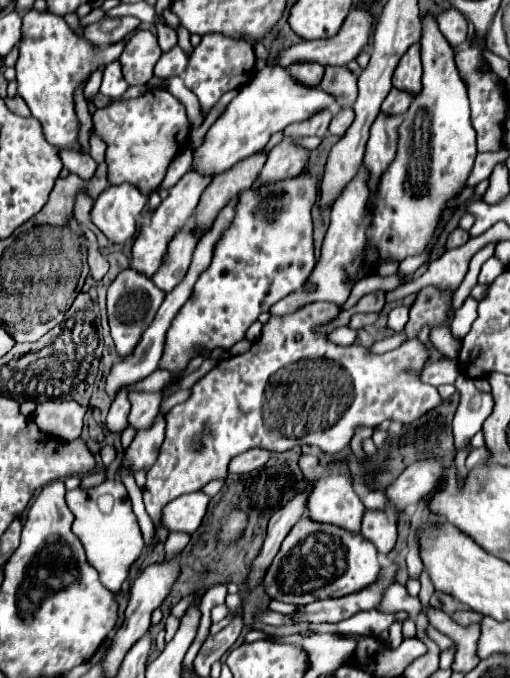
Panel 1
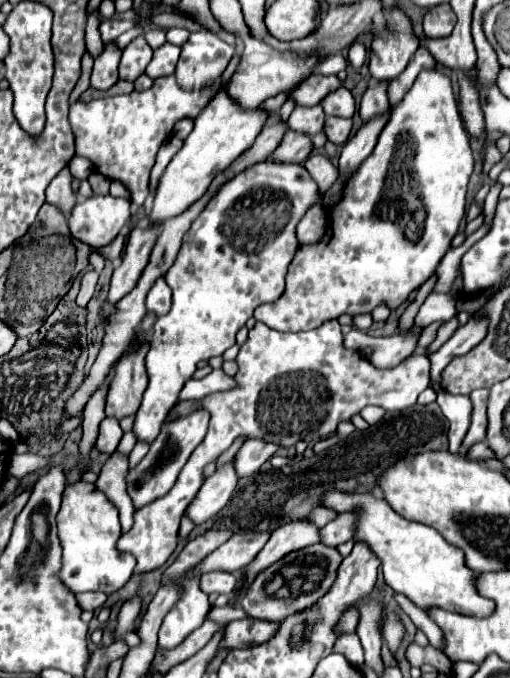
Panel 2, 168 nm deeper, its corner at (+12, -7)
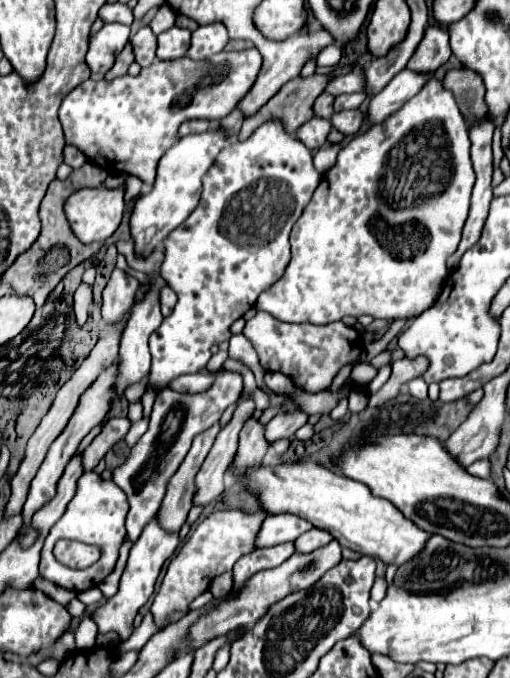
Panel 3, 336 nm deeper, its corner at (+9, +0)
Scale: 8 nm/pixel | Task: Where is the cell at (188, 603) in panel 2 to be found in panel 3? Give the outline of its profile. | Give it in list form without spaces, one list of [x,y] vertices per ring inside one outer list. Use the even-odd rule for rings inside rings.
[[[213,511],[209,517],[205,517],[193,533],[189,533],[187,541],[183,543],[181,551],[171,559],[165,579],[159,587],[159,593],[153,599],[151,613],[155,615],[155,621],[159,625],[165,625],[167,615],[173,611],[189,611],[189,603],[201,595],[209,581],[213,581],[217,575],[231,571],[239,557],[251,553],[255,549],[255,533],[259,533],[259,525],[263,523],[267,515],[257,513],[245,513],[245,511]]]

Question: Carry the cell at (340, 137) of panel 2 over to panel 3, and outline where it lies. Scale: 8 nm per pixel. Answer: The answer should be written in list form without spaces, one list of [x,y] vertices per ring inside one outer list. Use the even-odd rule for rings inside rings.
[[[353,109],[353,111],[341,111],[341,113],[335,113],[331,117],[331,123],[337,131],[341,131],[343,135],[347,137],[353,137],[355,133],[359,133],[361,125],[363,125],[363,119],[365,115],[359,111],[359,109]]]

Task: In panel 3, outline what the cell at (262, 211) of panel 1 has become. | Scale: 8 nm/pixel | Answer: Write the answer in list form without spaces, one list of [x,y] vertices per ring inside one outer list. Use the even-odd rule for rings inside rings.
[[[277,119],[265,121],[245,141],[231,141],[229,147],[219,153],[219,157],[215,159],[215,163],[211,165],[211,169],[207,171],[207,175],[203,179],[203,191],[201,191],[201,199],[199,199],[197,209],[187,217],[187,221],[183,221],[183,225],[179,225],[179,229],[171,231],[167,235],[167,241],[165,241],[165,259],[163,259],[163,265],[161,265],[161,277],[175,291],[177,305],[175,305],[173,313],[163,319],[161,327],[157,331],[153,331],[151,337],[149,337],[149,347],[151,347],[151,355],[153,355],[149,385],[157,387],[161,391],[163,387],[167,387],[167,383],[171,379],[175,379],[179,375],[185,375],[185,373],[197,373],[199,369],[203,369],[207,365],[209,357],[211,357],[211,345],[219,345],[221,341],[229,341],[229,337],[231,337],[231,333],[229,333],[231,323],[237,321],[239,317],[243,317],[255,305],[255,301],[257,301],[261,291],[269,289],[269,285],[273,285],[275,281],[281,279],[281,275],[283,275],[283,271],[287,267],[287,261],[291,259],[291,255],[289,255],[289,233],[291,233],[291,227],[299,219],[303,207],[311,201],[311,195],[317,189],[319,181],[321,181],[321,175],[313,167],[311,151],[303,143],[299,143],[299,139],[291,137],[291,133],[287,133],[285,127]]]

